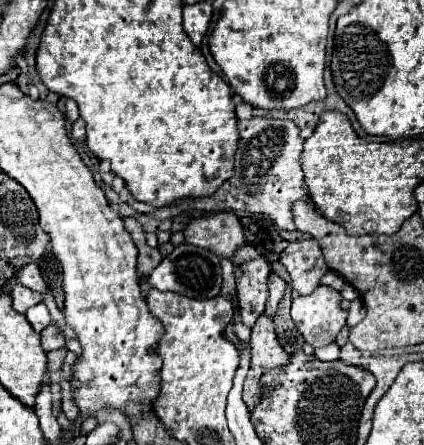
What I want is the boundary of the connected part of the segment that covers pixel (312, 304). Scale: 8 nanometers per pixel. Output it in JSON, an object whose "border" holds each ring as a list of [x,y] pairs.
{"border":[[[320,285],[310,295],[292,299],[292,321],[312,347],[328,345],[346,325],[346,311],[340,307],[340,291]]]}

